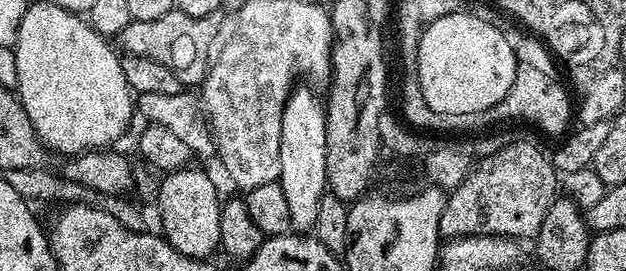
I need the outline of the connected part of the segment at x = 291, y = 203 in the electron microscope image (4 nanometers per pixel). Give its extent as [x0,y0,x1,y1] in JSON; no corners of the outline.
[279,89,327,232]

